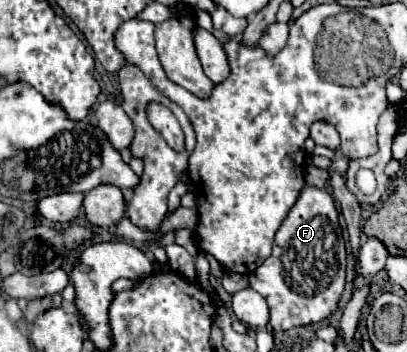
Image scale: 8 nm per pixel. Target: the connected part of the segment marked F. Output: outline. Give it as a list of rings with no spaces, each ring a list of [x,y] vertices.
[[[304,184],[300,188],[296,204],[290,208],[282,226],[276,232],[270,258],[250,274],[250,286],[260,292],[270,306],[270,326],[276,332],[284,332],[296,326],[314,326],[328,320],[340,306],[340,296],[344,292],[346,278],[346,248],[344,248],[342,228],[338,222],[338,210],[332,194],[328,190]]]

